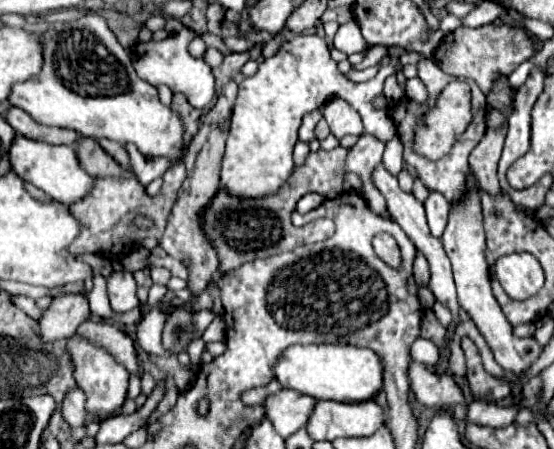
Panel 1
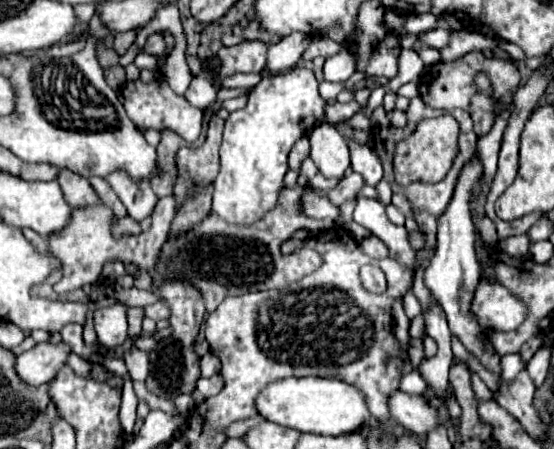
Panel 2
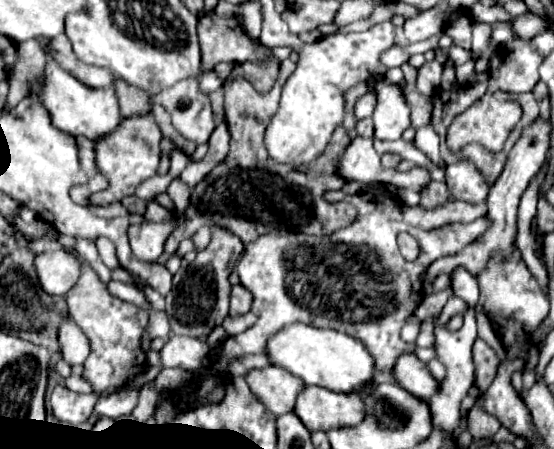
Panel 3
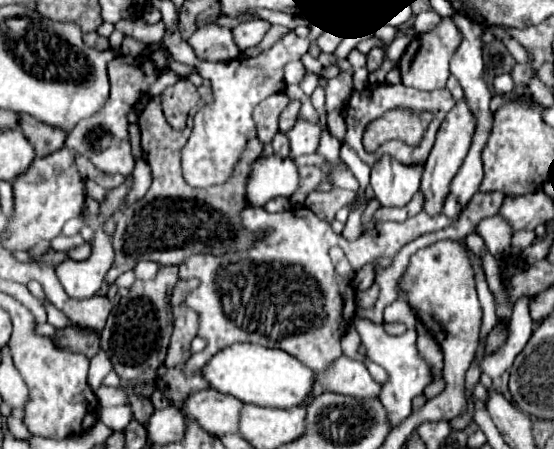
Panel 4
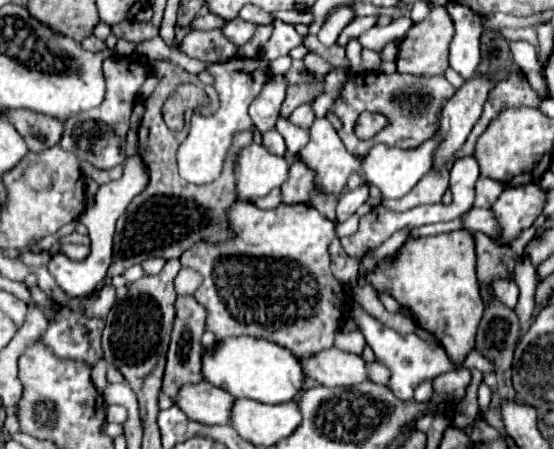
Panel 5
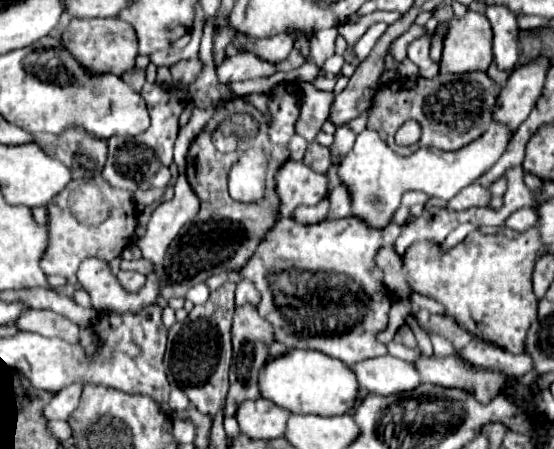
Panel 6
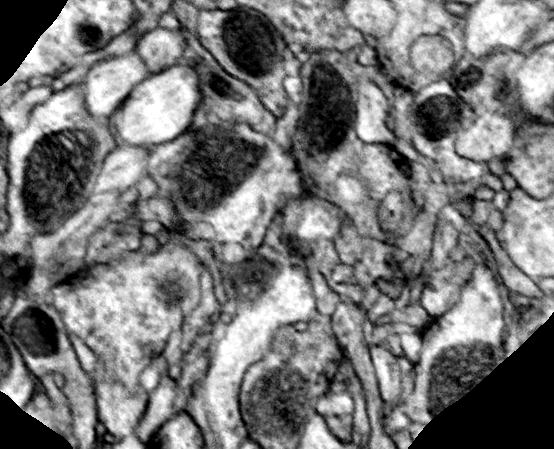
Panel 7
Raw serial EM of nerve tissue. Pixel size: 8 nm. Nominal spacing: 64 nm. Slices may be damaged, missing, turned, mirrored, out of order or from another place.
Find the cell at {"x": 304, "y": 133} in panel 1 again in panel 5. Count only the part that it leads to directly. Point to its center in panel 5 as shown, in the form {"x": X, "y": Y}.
{"x": 296, "y": 94}

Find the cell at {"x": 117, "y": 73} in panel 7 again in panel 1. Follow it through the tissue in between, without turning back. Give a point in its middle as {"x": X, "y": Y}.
{"x": 332, "y": 420}

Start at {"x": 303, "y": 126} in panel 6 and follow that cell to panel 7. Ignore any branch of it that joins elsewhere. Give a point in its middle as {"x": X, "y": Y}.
{"x": 369, "y": 293}

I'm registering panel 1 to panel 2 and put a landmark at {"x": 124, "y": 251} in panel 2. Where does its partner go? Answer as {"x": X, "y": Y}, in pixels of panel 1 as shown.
{"x": 134, "y": 213}

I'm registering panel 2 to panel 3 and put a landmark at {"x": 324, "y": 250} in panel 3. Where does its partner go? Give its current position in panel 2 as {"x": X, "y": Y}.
{"x": 287, "y": 298}

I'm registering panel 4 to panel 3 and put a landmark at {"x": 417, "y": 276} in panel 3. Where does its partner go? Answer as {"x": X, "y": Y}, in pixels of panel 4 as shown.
{"x": 354, "y": 286}

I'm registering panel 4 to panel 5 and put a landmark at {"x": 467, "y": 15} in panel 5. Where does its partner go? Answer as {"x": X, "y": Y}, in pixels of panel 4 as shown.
{"x": 470, "y": 22}

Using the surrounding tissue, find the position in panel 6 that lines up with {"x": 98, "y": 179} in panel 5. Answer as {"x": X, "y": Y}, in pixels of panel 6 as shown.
{"x": 149, "y": 204}

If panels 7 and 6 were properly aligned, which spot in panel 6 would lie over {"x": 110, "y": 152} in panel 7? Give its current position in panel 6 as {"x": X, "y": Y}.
{"x": 367, "y": 392}

